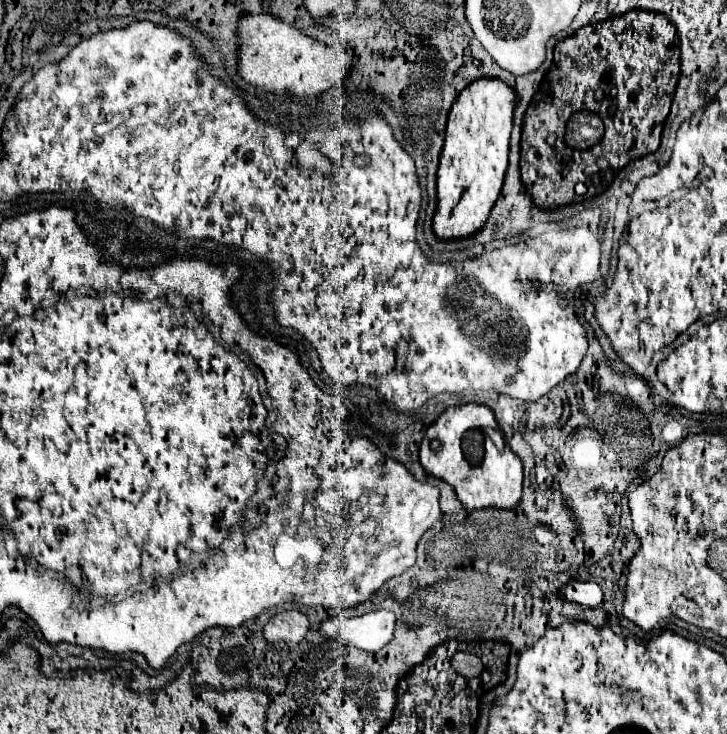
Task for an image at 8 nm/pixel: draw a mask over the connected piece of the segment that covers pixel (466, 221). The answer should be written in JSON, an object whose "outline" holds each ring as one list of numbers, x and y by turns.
{"outline":[[479,79,467,85,449,111,445,143,437,171,437,209,433,233,443,239,473,237,487,223,507,171,509,135,513,125,515,93,503,81]]}

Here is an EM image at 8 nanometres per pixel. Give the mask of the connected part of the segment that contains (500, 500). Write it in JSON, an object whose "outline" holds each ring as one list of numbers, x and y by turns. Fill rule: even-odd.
{"outline":[[465,403,465,405,455,405,447,407,427,429,421,447,419,447,419,457,421,465,429,475,435,475,449,485,455,487,459,501,463,503,465,509,483,509,489,505,497,505,503,509,511,509,519,505,521,499,521,483,523,483,523,465,521,459,511,451,511,447,505,443,503,449,499,449,493,439,487,437,487,429,495,427,495,413,487,405,479,403],[469,431,477,431,483,435,483,455,477,463,469,463,465,457,465,447,463,441],[439,441,439,449,433,451,431,443]]}

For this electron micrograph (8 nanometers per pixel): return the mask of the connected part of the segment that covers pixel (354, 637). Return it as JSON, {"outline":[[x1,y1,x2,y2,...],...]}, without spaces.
{"outline":[[377,609,353,619,329,617,319,623,319,631,329,637,341,637,359,649,377,651,393,637,395,613,389,609]]}

